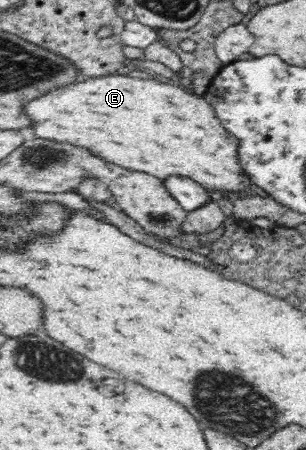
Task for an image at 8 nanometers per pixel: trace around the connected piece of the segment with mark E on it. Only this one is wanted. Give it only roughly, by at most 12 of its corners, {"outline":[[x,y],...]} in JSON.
{"outline":[[117,73],[25,104],[37,138],[247,191],[213,107]]}

